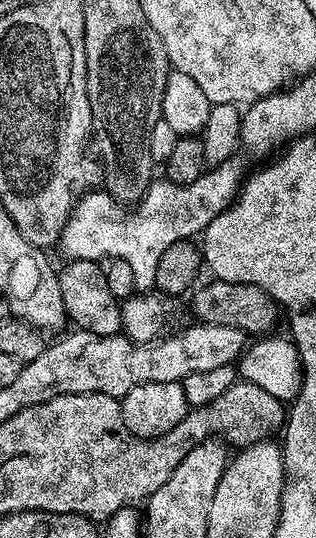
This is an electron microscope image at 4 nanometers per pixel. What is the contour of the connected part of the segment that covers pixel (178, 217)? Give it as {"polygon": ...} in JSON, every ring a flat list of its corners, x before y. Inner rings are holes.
{"polygon":[[236,159,225,160,217,167,210,167,208,171,201,175,195,182,187,184,172,184,164,178,157,178,150,183,149,187,136,201,134,212,128,212,128,207,122,206,113,199,111,193,98,190,89,192,76,201,75,207,68,213,67,219,59,229,59,249,69,260,96,260,104,261,106,258,114,260,122,259,131,266,133,271,133,287,137,290,149,290,154,287,156,282,155,272,159,265,159,258,163,257,163,252,177,240,188,240,196,237,195,234,204,233,205,227,233,203,238,195,243,183,243,171,236,164]]}

